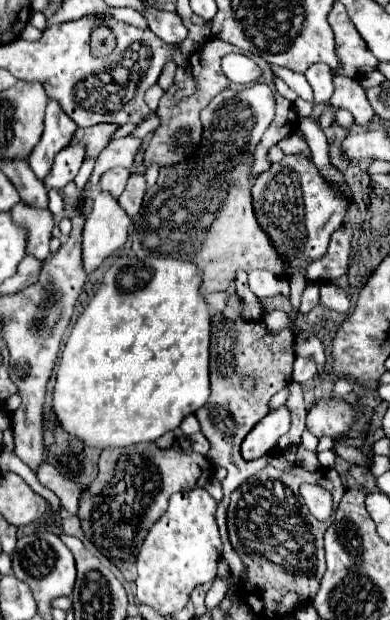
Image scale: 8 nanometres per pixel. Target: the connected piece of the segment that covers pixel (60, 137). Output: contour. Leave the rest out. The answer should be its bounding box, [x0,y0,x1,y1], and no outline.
[27,98,79,180]

